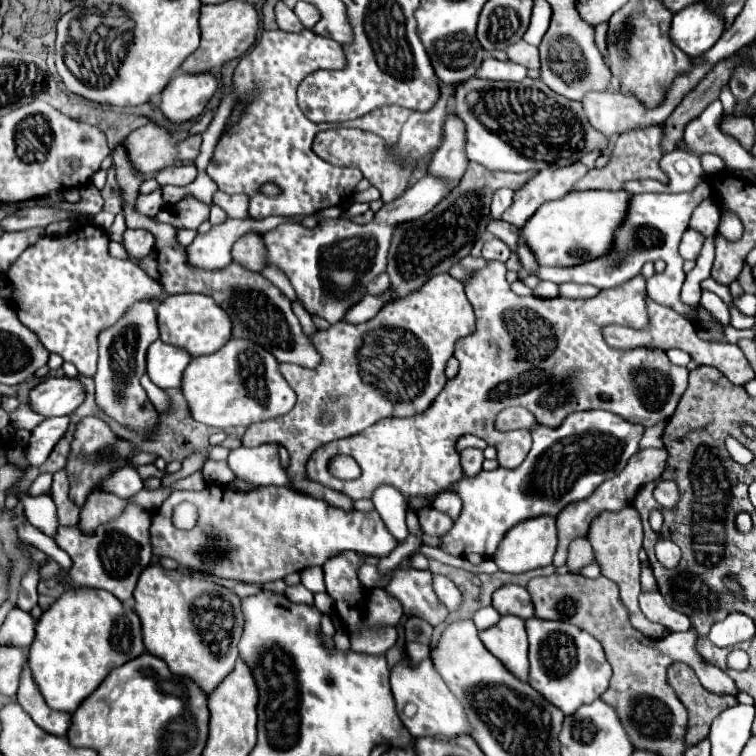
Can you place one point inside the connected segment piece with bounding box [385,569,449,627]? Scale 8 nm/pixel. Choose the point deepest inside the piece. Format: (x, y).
(413, 588)

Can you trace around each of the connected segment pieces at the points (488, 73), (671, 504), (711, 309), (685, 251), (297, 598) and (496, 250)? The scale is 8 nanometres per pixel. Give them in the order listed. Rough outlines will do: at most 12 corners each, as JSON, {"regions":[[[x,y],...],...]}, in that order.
{"regions":[[[485,57],[477,77],[523,81],[527,69],[511,61]],[[659,481],[655,499],[663,509],[675,509],[679,489],[675,481]],[[702,290],[703,306],[723,325],[730,325],[728,306]],[[687,229],[681,247],[683,259],[695,259],[701,253],[703,237],[699,231]],[[301,583],[287,587],[287,598],[296,604],[314,603],[314,595]],[[495,237],[483,247],[483,257],[487,261],[505,263],[511,249]]]}

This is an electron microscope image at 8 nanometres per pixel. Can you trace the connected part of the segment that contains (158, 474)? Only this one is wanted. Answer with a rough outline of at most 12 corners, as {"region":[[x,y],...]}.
{"region":[[153,464],[139,466],[142,480],[150,477],[163,479],[167,471],[160,471]]}

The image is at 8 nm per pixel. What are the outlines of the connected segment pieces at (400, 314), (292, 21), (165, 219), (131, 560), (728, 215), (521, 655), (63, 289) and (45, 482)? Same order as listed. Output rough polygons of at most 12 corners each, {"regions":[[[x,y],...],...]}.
{"regions":[[[449,273],[367,323],[309,337],[317,369],[241,441],[279,441],[297,491],[317,447],[425,411],[475,313]],[[283,1],[275,5],[277,25],[281,31],[299,33],[299,17]],[[185,197],[163,207],[157,219],[173,227],[197,229],[211,205]],[[137,503],[97,533],[59,525],[73,565],[61,585],[129,601],[151,563],[151,513]],[[723,211],[717,233],[739,241],[743,225],[735,213]],[[521,617],[479,633],[501,663],[527,681],[527,633]],[[97,225],[41,237],[9,303],[79,375],[133,301],[165,291]],[[51,473],[41,475],[29,485],[25,494],[31,497],[49,491]]]}

